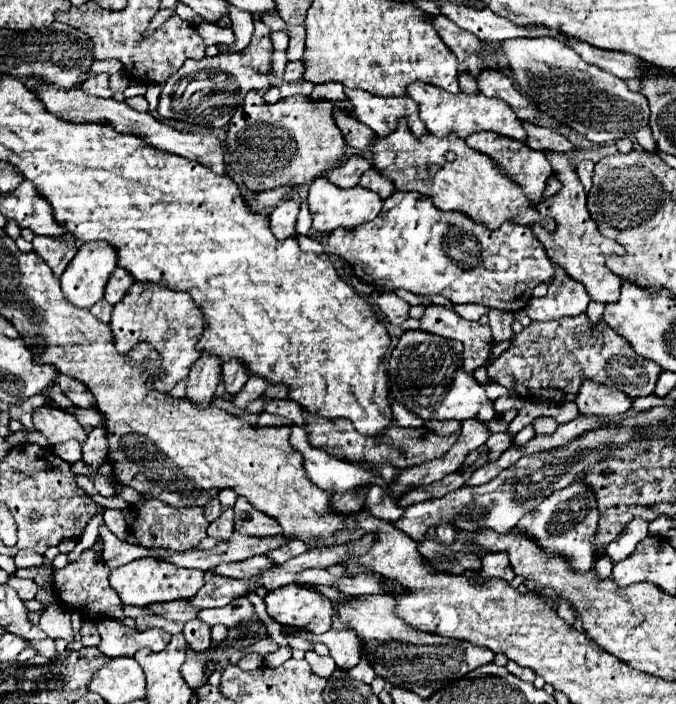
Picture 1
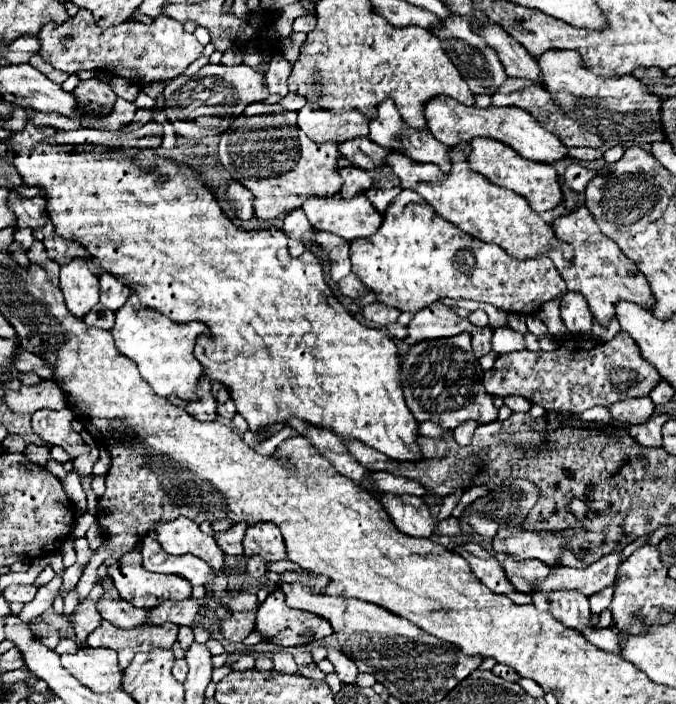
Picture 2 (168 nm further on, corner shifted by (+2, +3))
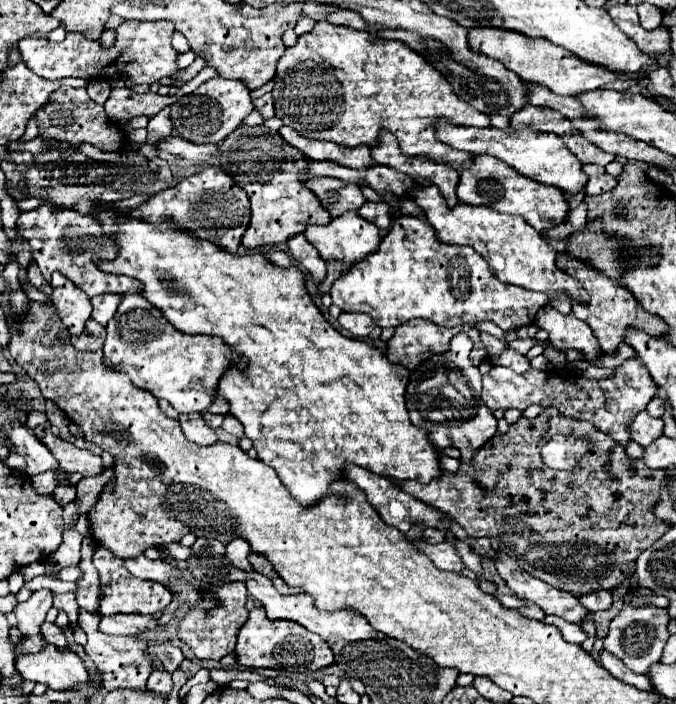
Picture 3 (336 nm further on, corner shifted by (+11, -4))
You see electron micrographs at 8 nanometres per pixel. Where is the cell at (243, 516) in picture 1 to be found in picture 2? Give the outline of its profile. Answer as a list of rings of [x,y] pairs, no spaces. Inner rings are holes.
[[[257,523],[257,527],[247,529],[245,555],[261,555],[265,561],[289,559],[281,531],[273,523]]]

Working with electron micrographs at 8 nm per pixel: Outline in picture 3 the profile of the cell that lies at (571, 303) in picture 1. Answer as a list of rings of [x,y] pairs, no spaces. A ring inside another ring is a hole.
[[[544,306],[536,316],[536,326],[548,332],[548,340],[558,350],[574,348],[584,354],[586,360],[594,360],[602,350],[588,326],[574,314],[560,314],[558,310]]]

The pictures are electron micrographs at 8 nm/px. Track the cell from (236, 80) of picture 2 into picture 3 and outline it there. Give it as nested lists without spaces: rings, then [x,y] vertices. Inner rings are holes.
[[[212,78],[212,80],[204,82],[198,88],[198,92],[188,94],[188,104],[186,106],[182,106],[180,102],[172,104],[170,106],[170,120],[172,120],[172,126],[178,132],[178,136],[182,136],[184,140],[198,142],[198,144],[218,144],[234,128],[238,128],[242,124],[242,120],[252,110],[254,110],[254,100],[252,100],[248,88],[242,82],[224,80],[224,78]]]

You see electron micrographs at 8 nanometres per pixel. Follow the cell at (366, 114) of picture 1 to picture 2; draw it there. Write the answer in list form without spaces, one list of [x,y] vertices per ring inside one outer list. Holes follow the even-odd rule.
[[[385,99],[385,103],[381,103],[381,107],[377,107],[377,119],[373,119],[373,123],[369,123],[369,139],[381,147],[387,149],[395,149],[403,155],[407,155],[413,161],[419,163],[435,163],[441,167],[441,171],[445,171],[445,175],[451,171],[451,157],[449,157],[449,147],[439,143],[437,139],[433,139],[433,135],[429,131],[409,131],[409,127],[405,127],[405,123],[401,123],[399,111],[393,103],[393,99]]]

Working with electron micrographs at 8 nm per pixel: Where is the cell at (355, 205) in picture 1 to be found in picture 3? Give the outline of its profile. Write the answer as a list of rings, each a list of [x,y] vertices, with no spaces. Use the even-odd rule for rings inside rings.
[[[344,212],[342,216],[332,218],[324,226],[308,224],[304,236],[320,252],[320,256],[324,260],[342,260],[346,266],[352,266],[352,264],[360,262],[362,258],[366,258],[368,254],[376,252],[378,244],[380,244],[380,238],[382,238],[380,228],[376,224],[364,220],[362,216],[358,216],[358,212]]]

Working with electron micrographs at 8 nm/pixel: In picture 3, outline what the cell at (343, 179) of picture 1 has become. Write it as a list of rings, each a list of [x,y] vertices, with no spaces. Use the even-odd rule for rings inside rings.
[[[312,178],[306,186],[320,198],[322,206],[328,206],[332,216],[344,214],[344,210],[358,210],[366,198],[360,192],[360,186],[342,182],[338,178]]]

